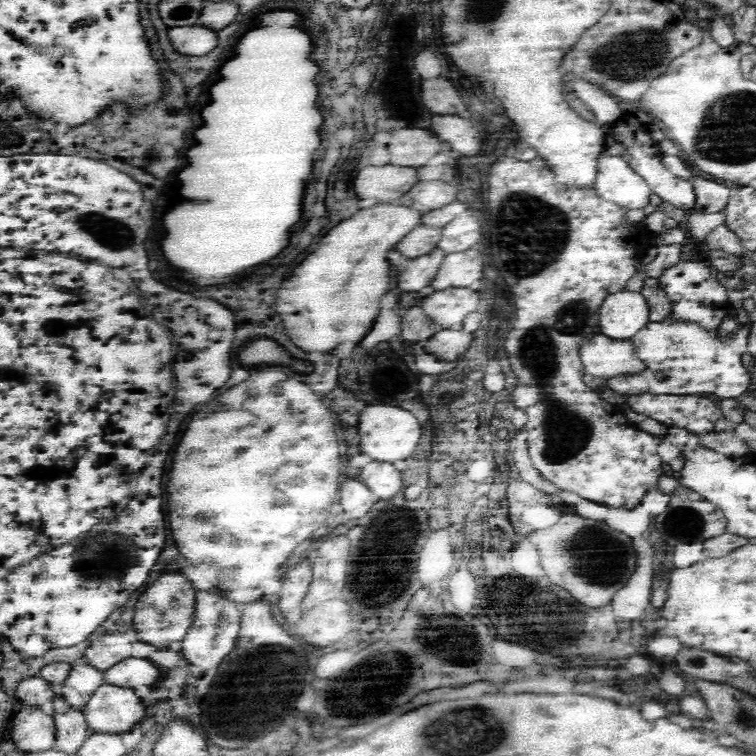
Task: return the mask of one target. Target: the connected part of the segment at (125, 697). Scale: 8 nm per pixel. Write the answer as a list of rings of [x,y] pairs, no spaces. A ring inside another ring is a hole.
[[[102,684],[84,706],[88,730],[94,734],[124,734],[144,720],[146,706],[134,688]]]

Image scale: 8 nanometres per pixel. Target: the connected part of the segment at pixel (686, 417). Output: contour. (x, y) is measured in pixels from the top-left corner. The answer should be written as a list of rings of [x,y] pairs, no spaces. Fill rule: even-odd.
[[[640,394],[626,396],[628,406],[644,416],[656,418],[666,426],[688,428],[698,436],[714,432],[714,424],[722,418],[722,410],[708,398],[678,394]]]

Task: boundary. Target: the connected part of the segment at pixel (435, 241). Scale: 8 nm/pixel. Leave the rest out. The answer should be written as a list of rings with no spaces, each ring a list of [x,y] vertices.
[[[418,226],[414,228],[404,240],[400,240],[396,244],[396,250],[406,256],[408,260],[416,260],[422,258],[426,254],[430,254],[432,250],[438,248],[442,238],[442,228],[432,228],[432,226]]]

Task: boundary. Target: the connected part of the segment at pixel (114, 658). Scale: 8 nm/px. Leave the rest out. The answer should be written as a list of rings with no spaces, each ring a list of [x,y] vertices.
[[[108,634],[92,642],[84,654],[84,662],[94,666],[100,672],[106,672],[108,668],[112,668],[114,664],[118,664],[124,658],[132,658],[130,642],[124,634]]]

